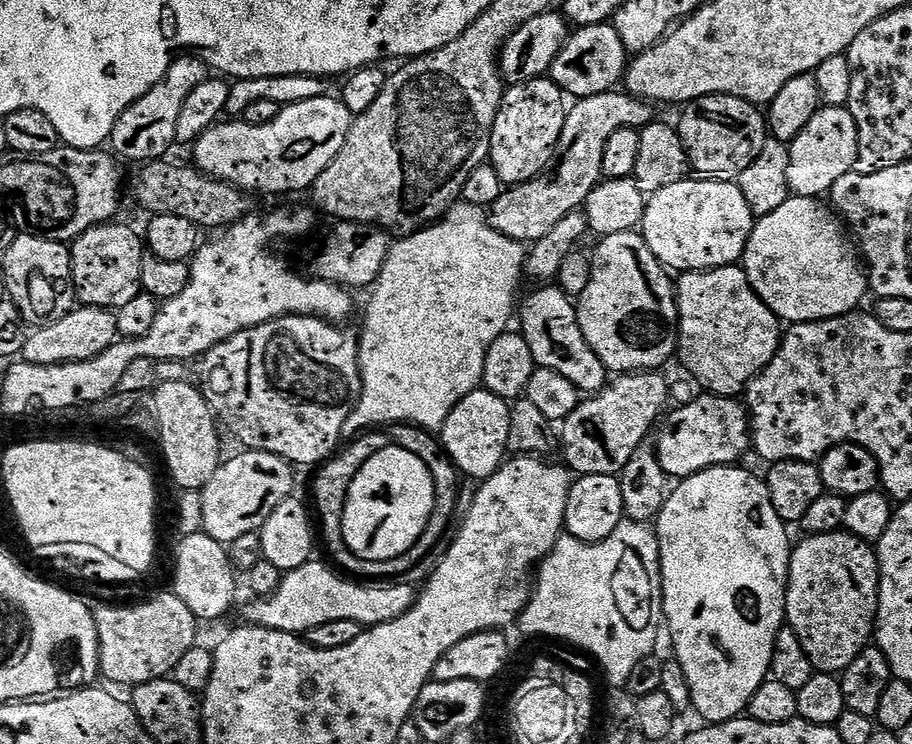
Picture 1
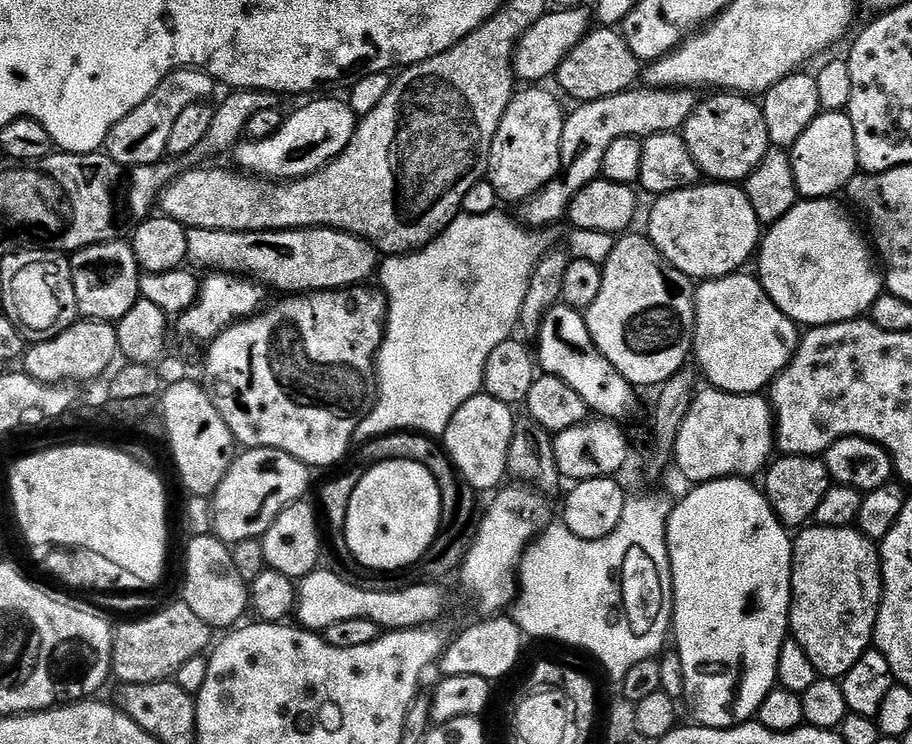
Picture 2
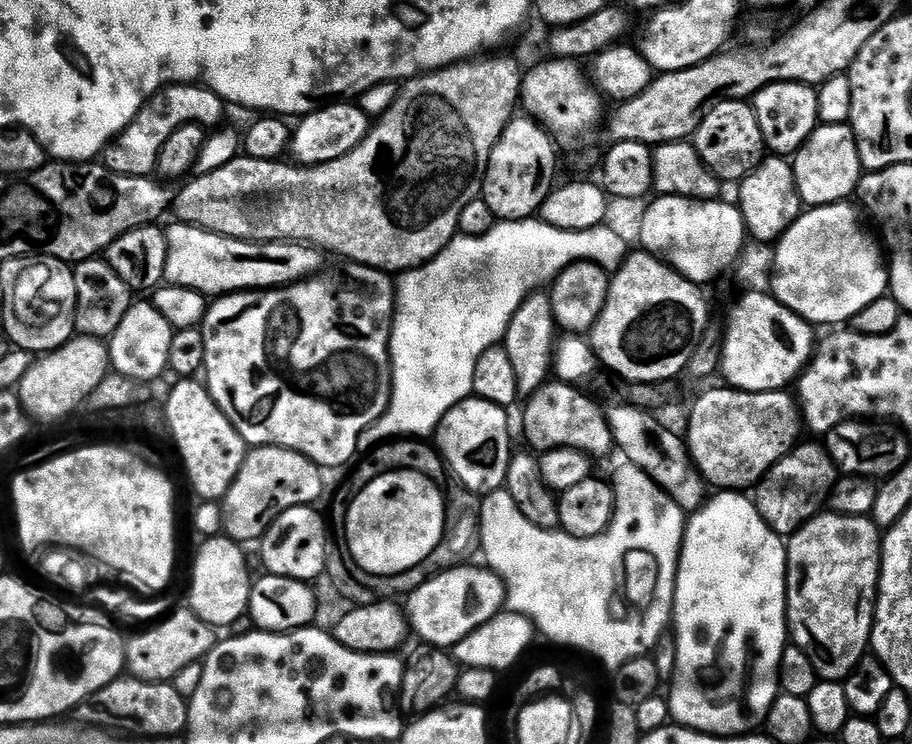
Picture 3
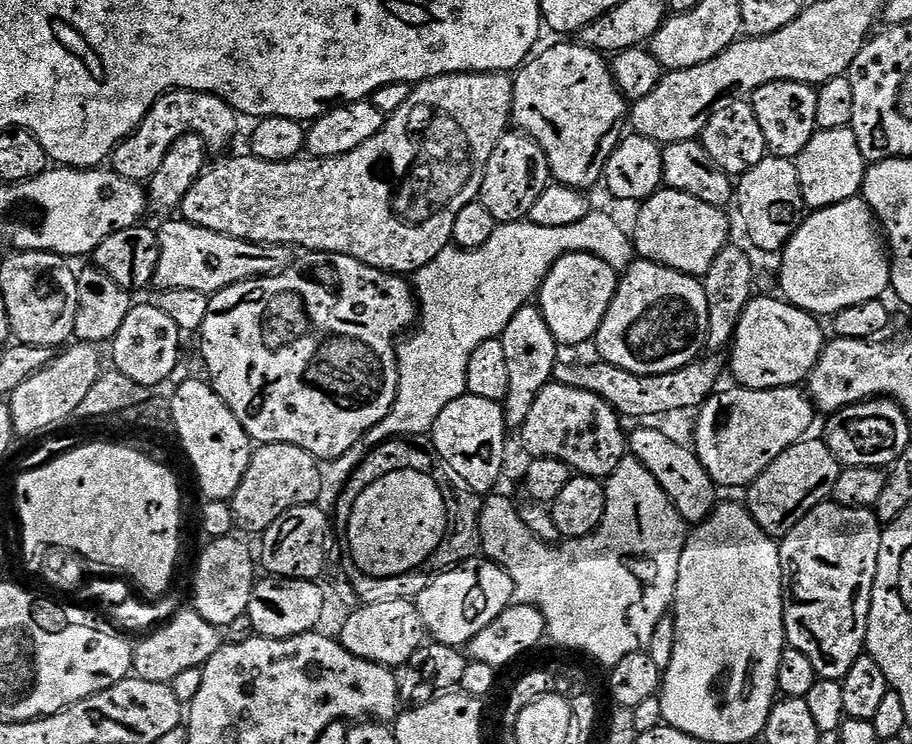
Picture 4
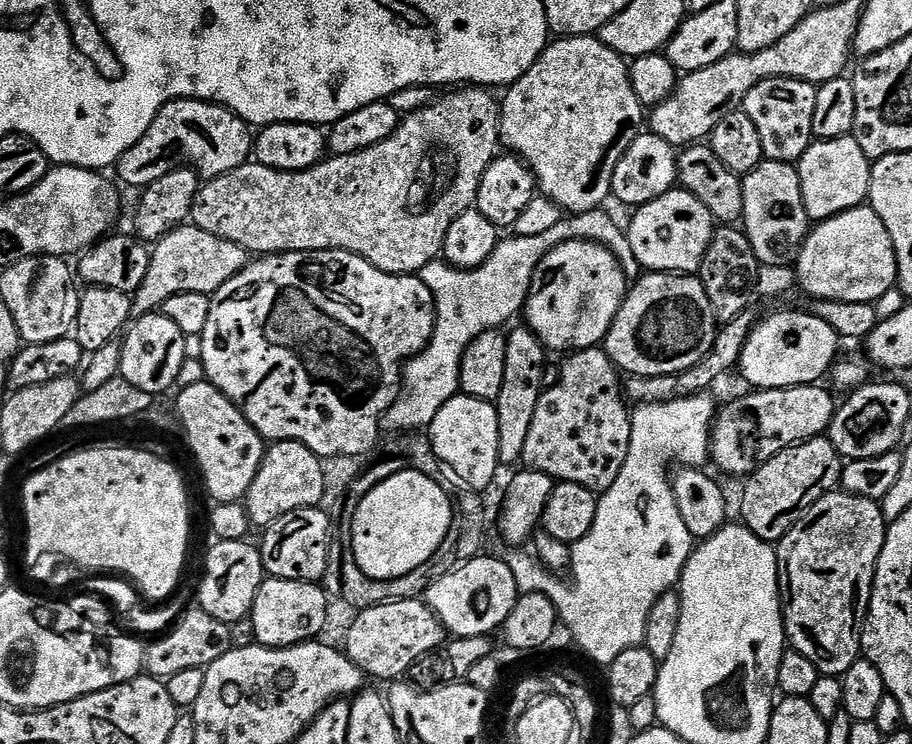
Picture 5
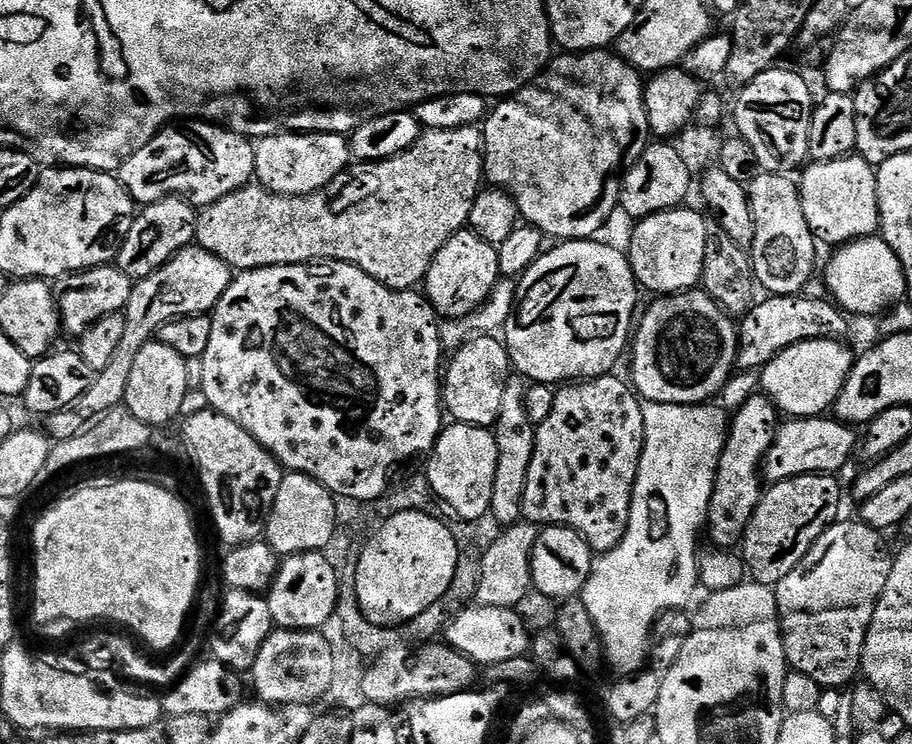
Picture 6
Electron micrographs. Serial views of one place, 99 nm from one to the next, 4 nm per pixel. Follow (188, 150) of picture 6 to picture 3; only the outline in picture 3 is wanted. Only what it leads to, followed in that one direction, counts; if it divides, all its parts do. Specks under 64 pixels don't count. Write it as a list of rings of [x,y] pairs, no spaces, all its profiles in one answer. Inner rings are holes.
[[[195,83],[165,86],[144,103],[140,113],[129,122],[119,137],[105,146],[102,163],[112,172],[123,176],[152,176],[157,171],[156,163],[162,146],[166,146],[166,138],[170,138],[170,134],[174,134],[178,126],[183,124],[219,125],[223,121],[220,119],[224,116],[224,108],[226,109],[225,101],[215,96],[209,88],[197,86]]]

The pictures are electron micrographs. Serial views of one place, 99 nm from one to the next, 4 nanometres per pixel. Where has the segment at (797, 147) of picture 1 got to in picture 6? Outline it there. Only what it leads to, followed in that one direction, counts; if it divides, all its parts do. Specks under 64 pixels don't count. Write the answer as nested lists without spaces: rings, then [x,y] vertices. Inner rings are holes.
[[[849,154],[839,156],[836,160],[812,160],[803,169],[804,177],[799,177],[798,180],[802,214],[806,214],[806,222],[817,237],[829,236],[830,239],[836,240],[835,242],[847,242],[862,235],[871,235],[879,229],[880,211],[876,189],[876,168],[868,164],[871,163],[865,157],[859,154]]]

